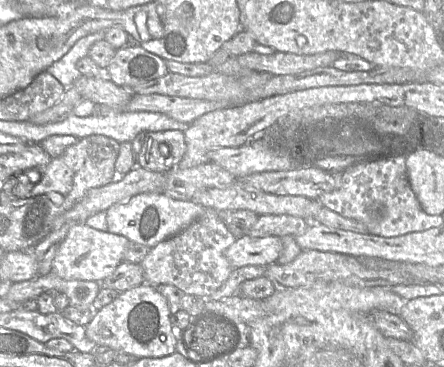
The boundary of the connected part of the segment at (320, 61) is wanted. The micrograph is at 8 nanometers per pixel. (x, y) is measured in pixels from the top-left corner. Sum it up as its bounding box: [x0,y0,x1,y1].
[237,51,348,75]

